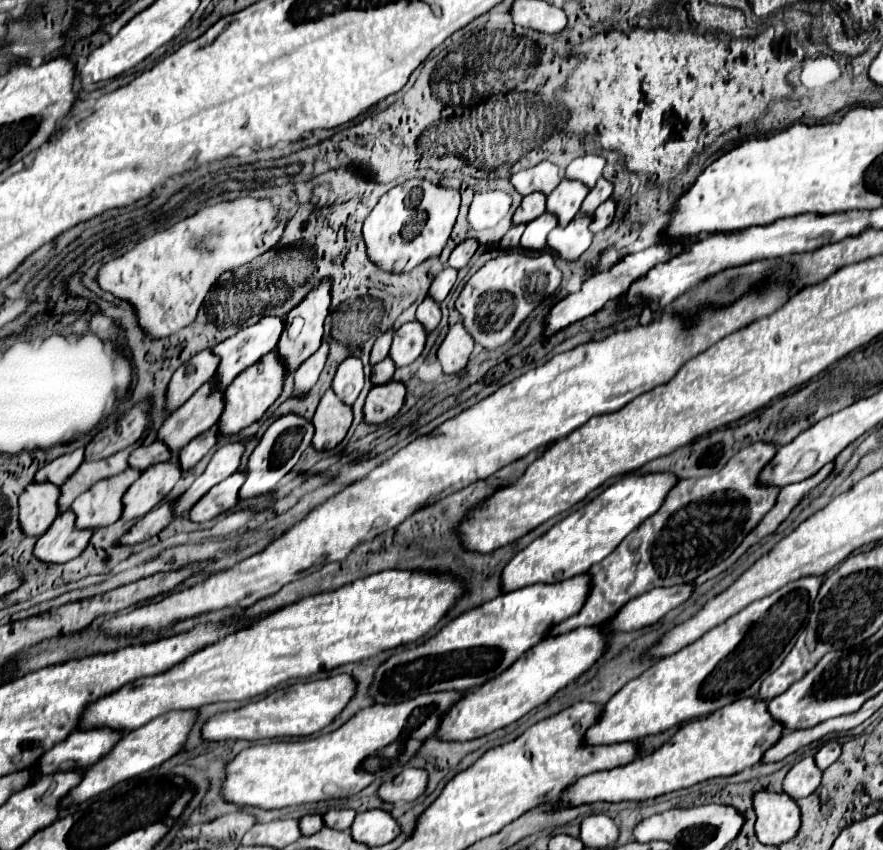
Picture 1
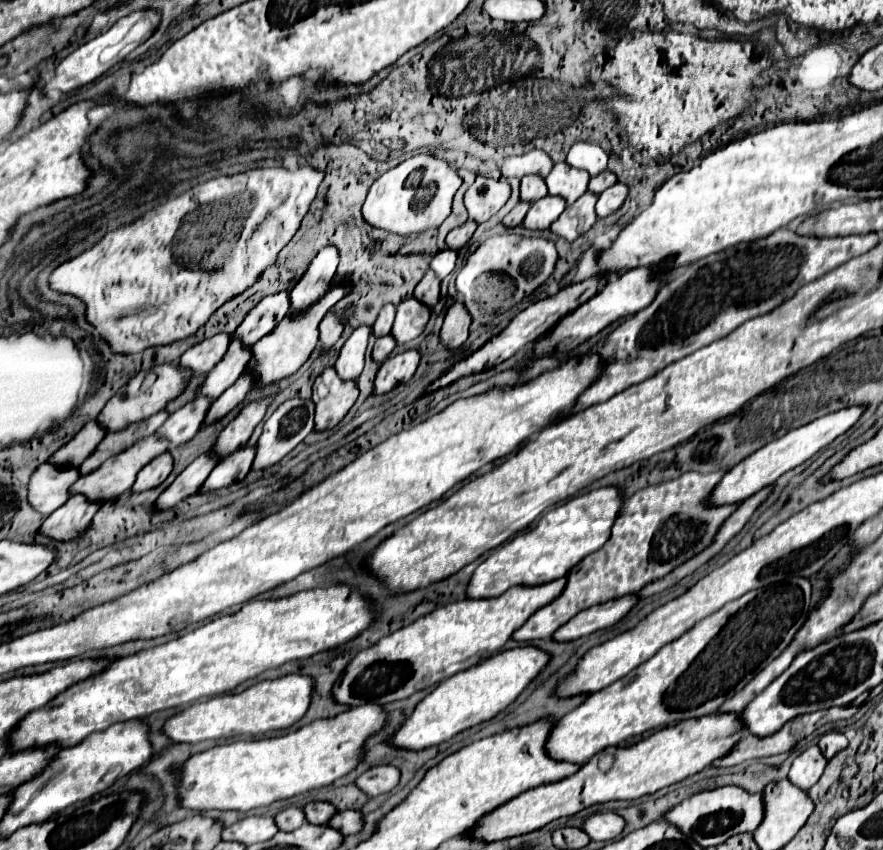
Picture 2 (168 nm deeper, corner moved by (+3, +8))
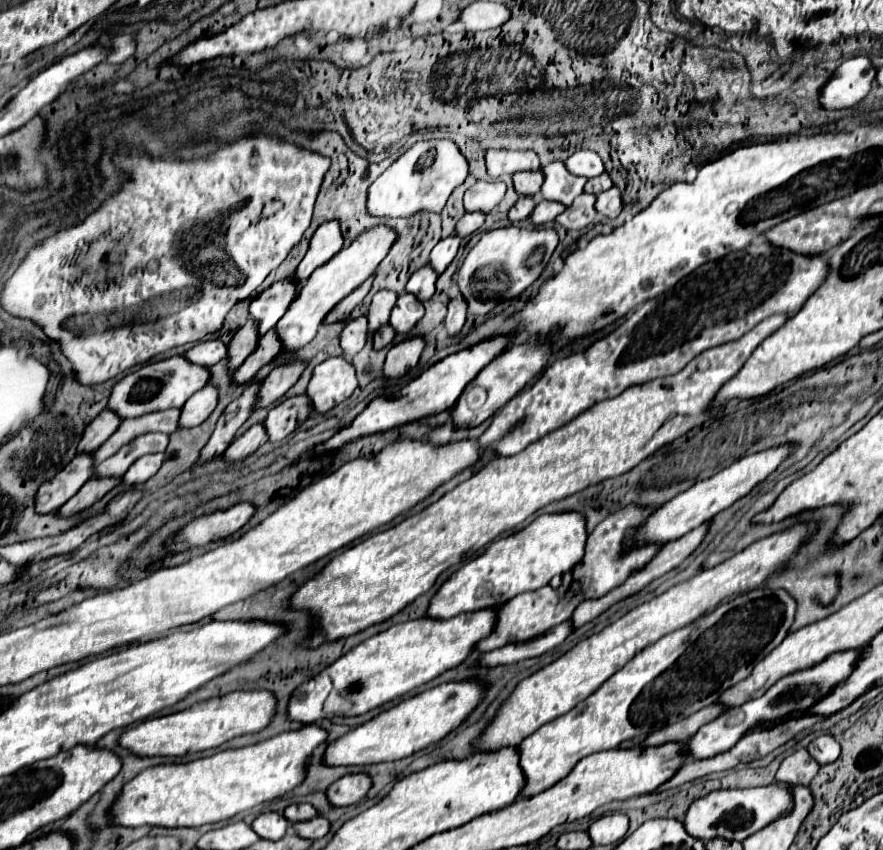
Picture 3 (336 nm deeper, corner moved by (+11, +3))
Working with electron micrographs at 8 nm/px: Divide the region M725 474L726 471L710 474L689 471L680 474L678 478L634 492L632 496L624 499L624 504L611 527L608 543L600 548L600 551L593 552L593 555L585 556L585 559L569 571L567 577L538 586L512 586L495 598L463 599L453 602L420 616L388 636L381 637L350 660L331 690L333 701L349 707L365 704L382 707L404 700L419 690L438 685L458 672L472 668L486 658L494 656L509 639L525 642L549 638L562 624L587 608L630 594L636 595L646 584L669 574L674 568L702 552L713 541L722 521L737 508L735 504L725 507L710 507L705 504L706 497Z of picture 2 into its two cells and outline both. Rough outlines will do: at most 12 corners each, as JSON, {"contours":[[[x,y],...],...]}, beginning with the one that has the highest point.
{"contours":[[[726,471],[684,472],[624,499],[608,543],[510,639],[549,638],[636,595],[713,541]],[[566,577],[463,599],[354,655],[331,690],[382,705],[498,653]]]}

